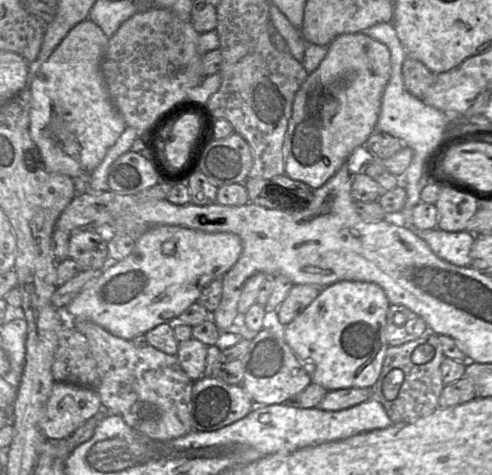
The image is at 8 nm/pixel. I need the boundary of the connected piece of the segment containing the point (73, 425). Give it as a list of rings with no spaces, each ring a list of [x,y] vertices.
[[[55,382],[40,420],[40,429],[47,439],[66,439],[101,409],[96,390]]]

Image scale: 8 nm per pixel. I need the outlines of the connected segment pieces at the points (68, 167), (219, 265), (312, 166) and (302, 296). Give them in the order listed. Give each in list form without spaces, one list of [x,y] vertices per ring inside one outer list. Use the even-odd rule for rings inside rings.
[[[90,19],[79,22],[58,44],[29,82],[31,92],[29,133],[49,172],[68,175],[71,178],[83,173],[91,175],[127,127],[112,102],[101,71],[108,41],[109,38],[102,29]]]
[[[169,225],[153,227],[136,240],[135,247],[129,256],[119,262],[109,262],[105,269],[100,271],[96,278],[86,285],[82,291],[66,306],[63,314],[67,319],[86,319],[92,321],[103,327],[114,336],[125,340],[131,340],[137,335],[146,334],[148,331],[161,324],[170,323],[174,325],[176,323],[176,318],[189,306],[197,302],[202,289],[206,285],[215,279],[221,279],[235,265],[241,256],[242,250],[243,245],[240,237],[233,233],[208,233],[201,230]]]
[[[366,33],[343,34],[334,39],[327,46],[327,54],[322,60],[318,68],[310,73],[304,83],[295,94],[292,104],[292,114],[288,122],[288,128],[285,134],[283,144],[283,154],[285,159],[285,174],[293,180],[302,181],[313,189],[321,187],[328,179],[330,179],[347,161],[348,157],[358,147],[365,145],[370,135],[376,129],[379,117],[382,95],[384,89],[390,79],[391,60],[390,51],[386,45],[371,38]]]
[[[294,284],[277,308],[277,318],[282,326],[299,315],[320,293],[323,287],[310,284]]]

